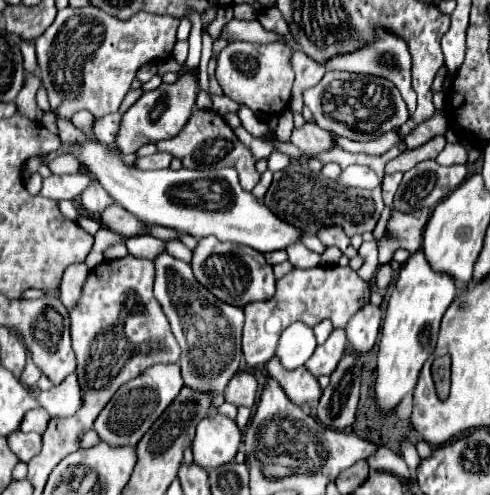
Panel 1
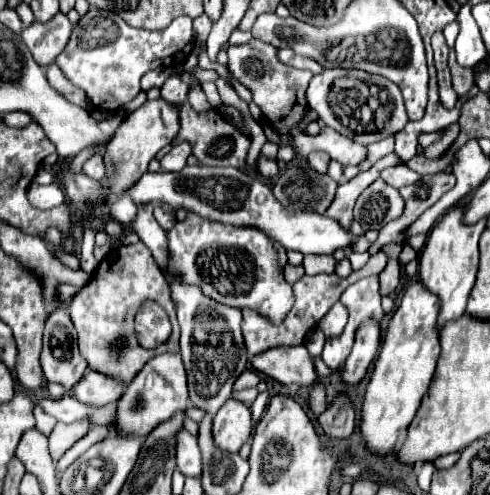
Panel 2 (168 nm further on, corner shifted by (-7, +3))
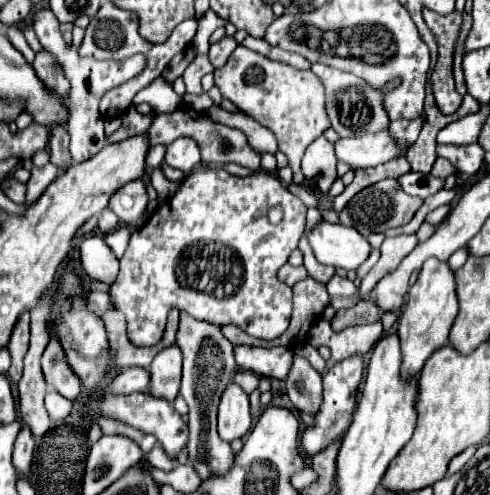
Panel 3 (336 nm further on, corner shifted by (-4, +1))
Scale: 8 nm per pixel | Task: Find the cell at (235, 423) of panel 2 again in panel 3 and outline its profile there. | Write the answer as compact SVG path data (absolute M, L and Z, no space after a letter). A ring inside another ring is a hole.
M230 383L218 405L218 433L224 441L242 439L252 425L250 415L250 403L244 389L240 389L236 383Z

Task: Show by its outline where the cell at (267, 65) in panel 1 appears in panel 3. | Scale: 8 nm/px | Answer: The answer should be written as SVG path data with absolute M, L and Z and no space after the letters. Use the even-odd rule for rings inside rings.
M238 45L226 65L214 71L214 83L224 99L232 101L240 111L248 113L276 135L278 147L288 157L290 169L294 171L294 181L302 183L304 175L300 171L300 159L306 147L330 127L324 85L318 77L312 71L294 69Z

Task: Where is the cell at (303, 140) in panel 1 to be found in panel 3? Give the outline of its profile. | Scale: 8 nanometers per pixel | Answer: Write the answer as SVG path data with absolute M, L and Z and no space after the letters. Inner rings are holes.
M384 129L380 133L364 133L364 135L340 139L336 143L336 157L340 161L350 163L354 169L366 169L396 157L406 157L406 151L410 145L412 143L402 147L392 137L390 129Z

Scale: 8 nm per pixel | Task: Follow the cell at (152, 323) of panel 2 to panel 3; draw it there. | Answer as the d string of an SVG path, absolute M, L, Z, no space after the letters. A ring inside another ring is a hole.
M200 161L196 167L192 167L188 171L188 175L180 183L178 191L172 197L168 197L166 201L162 201L140 229L134 229L130 245L128 245L124 257L120 259L120 273L118 273L118 279L114 281L114 285L110 287L110 299L116 305L116 309L120 309L126 315L130 339L136 345L154 345L162 337L168 313L174 307L178 311L188 313L190 317L194 317L198 321L206 321L206 323L212 323L212 325L232 323L232 325L240 327L242 331L246 331L252 337L276 339L278 335L282 335L286 331L288 321L290 321L290 313L292 313L292 289L288 285L284 285L282 281L278 281L278 269L288 261L288 255L298 247L304 225L306 225L306 207L304 207L304 203L300 199L296 199L292 193L288 193L286 185L282 185L282 181L278 177L274 177L274 173L258 171L256 175L250 175L250 177L236 177L236 175L230 175L228 171L224 171L222 167L212 169L212 167L208 167L208 163Z

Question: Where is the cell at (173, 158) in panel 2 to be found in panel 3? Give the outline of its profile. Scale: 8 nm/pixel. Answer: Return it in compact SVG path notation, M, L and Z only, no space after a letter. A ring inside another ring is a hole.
M180 137L174 143L170 143L166 147L166 159L164 159L170 167L182 169L184 173L188 173L198 161L200 161L200 149L198 143L190 137Z

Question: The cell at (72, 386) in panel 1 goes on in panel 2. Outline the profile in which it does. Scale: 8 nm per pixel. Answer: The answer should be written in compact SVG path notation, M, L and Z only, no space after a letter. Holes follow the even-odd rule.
M91 369L69 391L71 397L79 399L81 403L85 403L89 407L103 407L107 403L115 403L121 393L123 393L123 383L119 383L111 377L105 377L97 371L91 371Z

